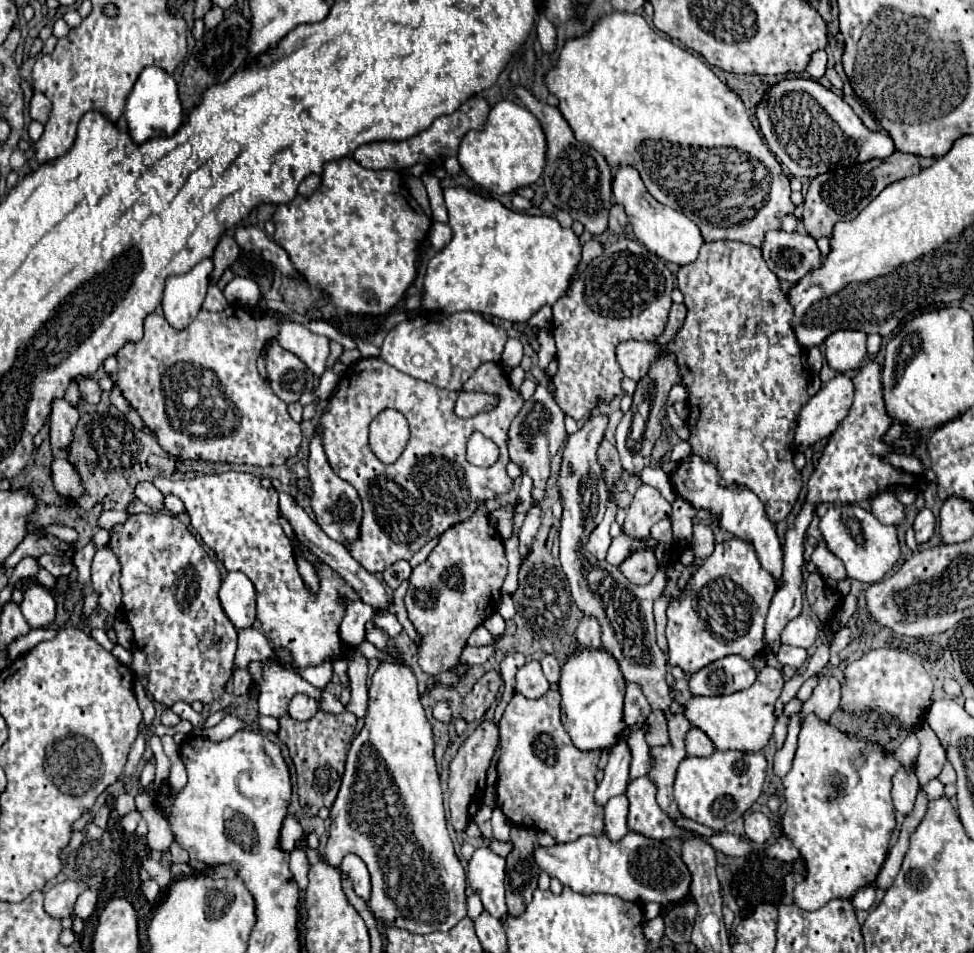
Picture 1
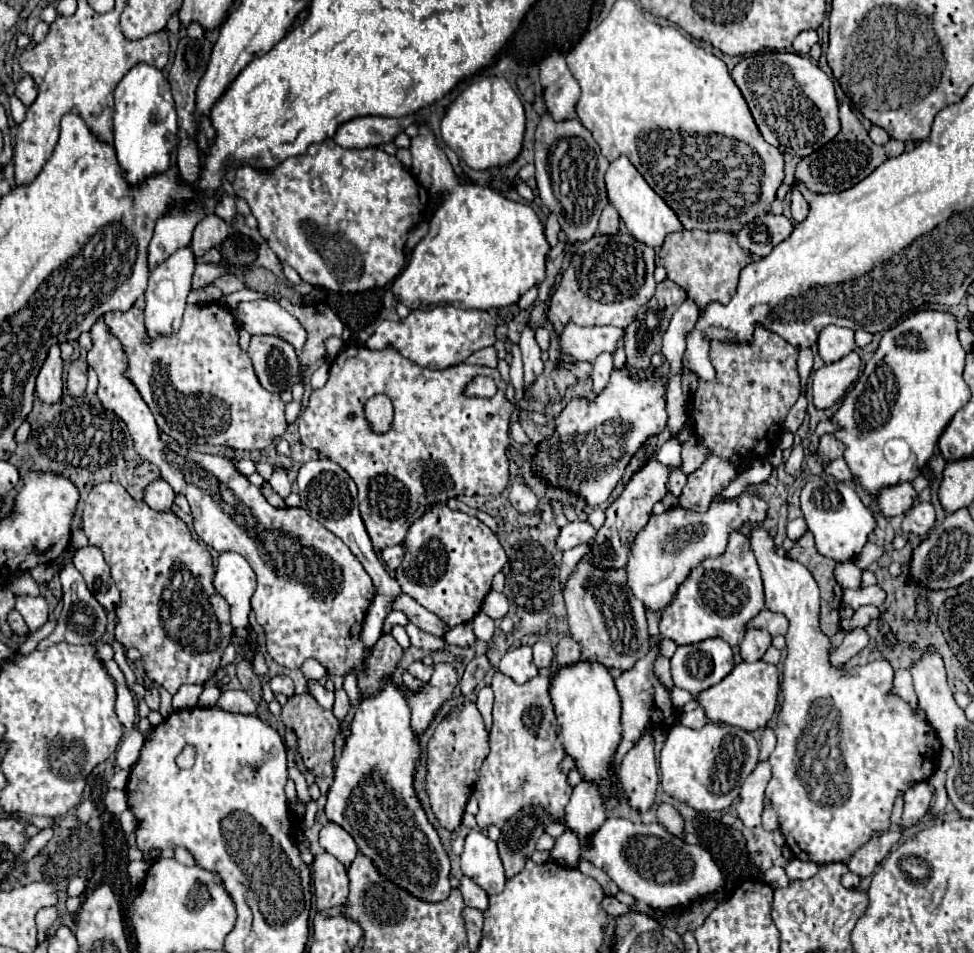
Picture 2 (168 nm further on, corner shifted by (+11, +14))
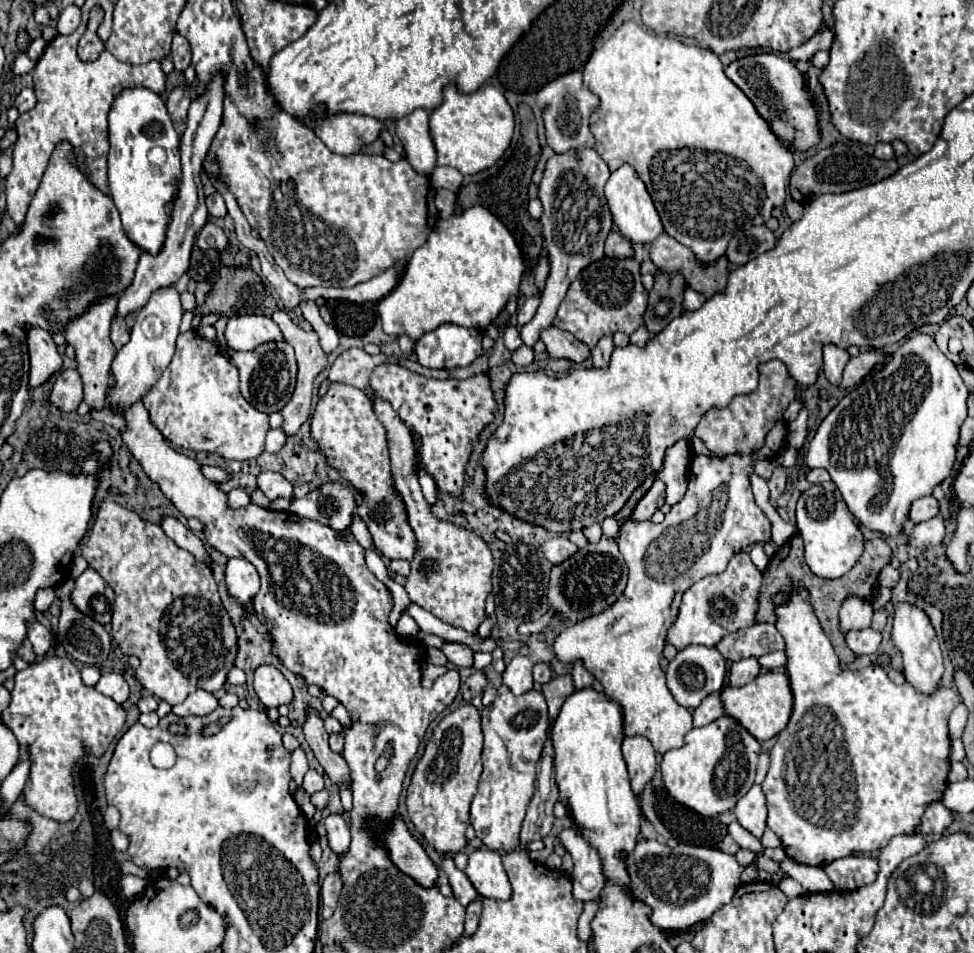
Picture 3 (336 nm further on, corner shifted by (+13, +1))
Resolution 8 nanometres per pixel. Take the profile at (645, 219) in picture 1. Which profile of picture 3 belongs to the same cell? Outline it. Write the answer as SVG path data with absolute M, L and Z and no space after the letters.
M620 166L618 170L614 170L604 186L604 194L606 194L606 202L608 208L612 212L612 220L618 226L620 234L626 236L630 242L634 244L652 244L654 238L658 238L658 234L664 232L660 216L654 208L654 202L644 186L644 182L640 180L640 176L636 174L636 170L632 166Z

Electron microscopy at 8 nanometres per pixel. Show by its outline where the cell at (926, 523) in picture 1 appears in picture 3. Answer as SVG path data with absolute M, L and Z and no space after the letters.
M932 518L926 522L916 524L914 534L912 534L912 544L920 546L920 548L928 548L928 546L940 546L944 540L944 520L942 518Z

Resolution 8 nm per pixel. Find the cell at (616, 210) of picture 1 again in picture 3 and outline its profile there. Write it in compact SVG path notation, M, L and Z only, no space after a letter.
M612 230L606 238L606 256L608 258L632 258L634 248L628 238L624 238L620 232Z

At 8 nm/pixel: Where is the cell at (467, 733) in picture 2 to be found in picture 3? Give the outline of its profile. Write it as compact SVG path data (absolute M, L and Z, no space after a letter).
M464 704L444 716L434 728L412 774L406 794L408 816L424 840L440 854L456 854L466 846L464 832L470 824L470 802L476 794L478 778L482 774L480 754L480 712L472 704Z

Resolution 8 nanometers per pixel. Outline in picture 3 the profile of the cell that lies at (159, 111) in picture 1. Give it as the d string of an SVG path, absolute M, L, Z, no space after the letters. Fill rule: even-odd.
M128 88L114 100L110 110L110 154L108 154L108 188L114 200L126 236L142 250L156 256L166 240L166 226L170 220L172 202L178 194L180 166L180 138L172 126L162 98L148 88ZM158 124L160 128L150 128ZM160 146L166 150L166 162L154 166L148 160L148 150Z

